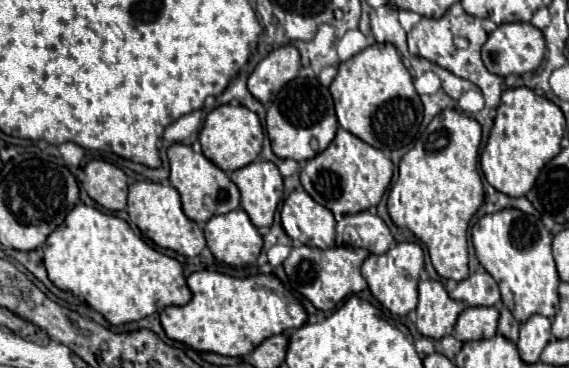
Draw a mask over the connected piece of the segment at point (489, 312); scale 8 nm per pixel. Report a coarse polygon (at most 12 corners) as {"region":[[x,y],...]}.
{"region":[[469,306],[455,324],[461,342],[491,338],[499,310]]}

